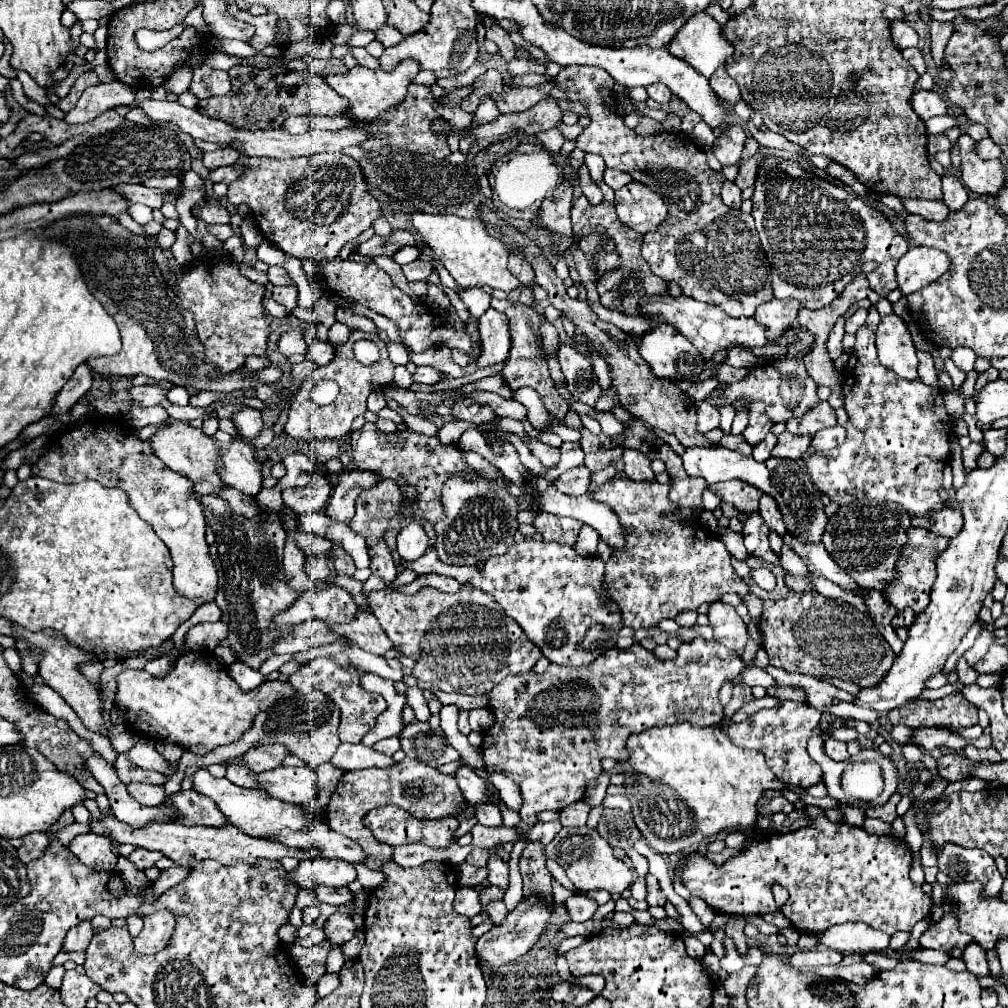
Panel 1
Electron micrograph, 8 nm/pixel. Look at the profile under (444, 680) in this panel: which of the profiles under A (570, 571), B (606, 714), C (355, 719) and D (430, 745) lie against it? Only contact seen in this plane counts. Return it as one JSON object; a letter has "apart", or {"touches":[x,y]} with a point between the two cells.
{"A":{"touches":[507,615]},"B":{"touches":[508,676]},"C":"apart","D":"apart"}

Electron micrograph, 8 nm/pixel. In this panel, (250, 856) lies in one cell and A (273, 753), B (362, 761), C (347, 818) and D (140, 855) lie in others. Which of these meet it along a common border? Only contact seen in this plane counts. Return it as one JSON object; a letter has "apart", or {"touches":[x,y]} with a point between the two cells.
{"A":"apart","B":"apart","C":"apart","D":{"touches":[151,849]}}

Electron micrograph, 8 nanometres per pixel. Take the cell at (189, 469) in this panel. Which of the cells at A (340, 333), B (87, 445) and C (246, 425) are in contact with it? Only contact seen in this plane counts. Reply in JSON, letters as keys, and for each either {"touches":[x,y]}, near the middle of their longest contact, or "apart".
{"A":"apart","B":{"touches":[172,468]},"C":"apart"}

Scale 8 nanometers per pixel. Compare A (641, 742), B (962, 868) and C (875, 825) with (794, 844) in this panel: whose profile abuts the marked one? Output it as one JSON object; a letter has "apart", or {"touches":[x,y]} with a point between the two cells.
{"A":{"touches":[686,853]},"B":"apart","C":{"touches":[875,833]}}

